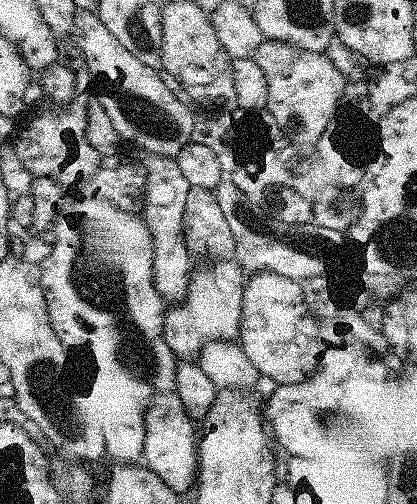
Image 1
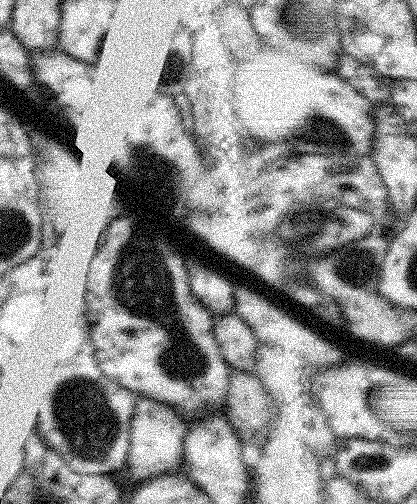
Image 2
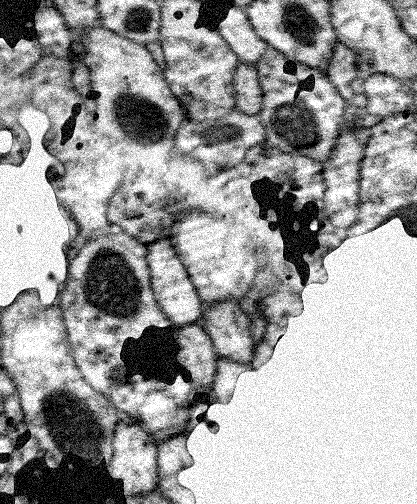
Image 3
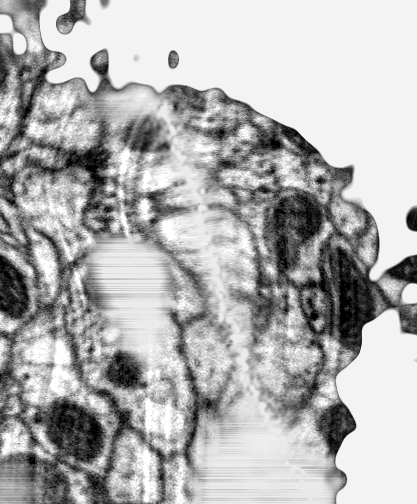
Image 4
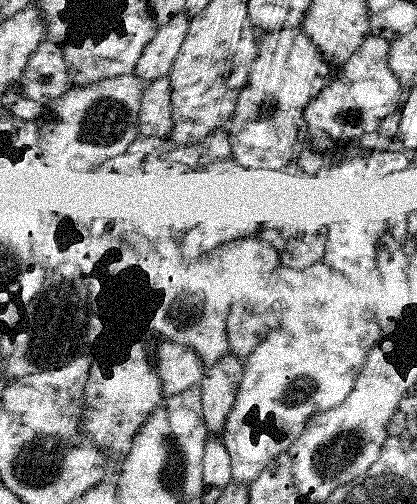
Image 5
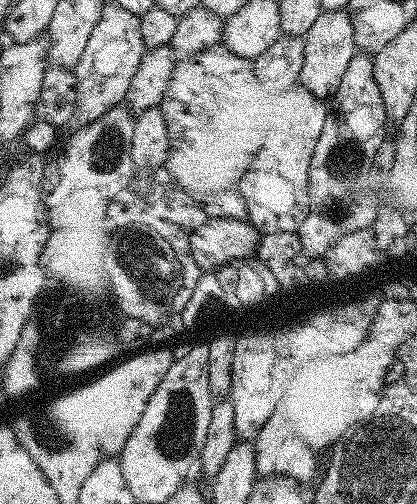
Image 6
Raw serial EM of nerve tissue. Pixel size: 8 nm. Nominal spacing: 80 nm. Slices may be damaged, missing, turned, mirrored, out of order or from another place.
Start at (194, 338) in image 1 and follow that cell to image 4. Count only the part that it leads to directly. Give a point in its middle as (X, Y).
(207, 361)

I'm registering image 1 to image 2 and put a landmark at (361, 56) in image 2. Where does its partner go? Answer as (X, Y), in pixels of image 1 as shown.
(358, 44)

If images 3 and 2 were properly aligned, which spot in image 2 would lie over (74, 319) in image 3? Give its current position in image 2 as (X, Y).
(97, 315)

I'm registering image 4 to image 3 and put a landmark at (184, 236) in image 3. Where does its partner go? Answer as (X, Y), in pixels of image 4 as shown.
(169, 228)

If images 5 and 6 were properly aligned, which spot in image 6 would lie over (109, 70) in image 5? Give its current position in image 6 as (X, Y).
(111, 85)

